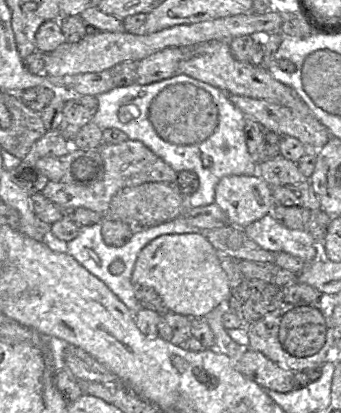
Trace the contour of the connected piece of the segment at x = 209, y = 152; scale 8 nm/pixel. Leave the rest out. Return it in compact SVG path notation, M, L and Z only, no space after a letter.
M177 73L170 78L147 85L133 83L125 87L114 87L96 97L98 109L92 121L102 130L108 128L121 130L130 140L142 142L176 172L188 170L198 176L198 189L191 196L185 197L188 207L213 204L216 185L225 176L257 174L258 163L251 157L245 141L246 116L231 102L229 95L217 87Z

